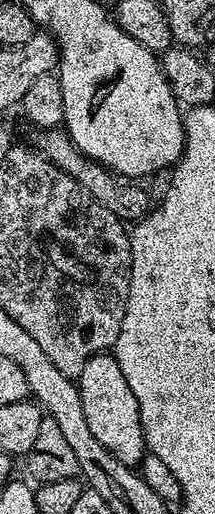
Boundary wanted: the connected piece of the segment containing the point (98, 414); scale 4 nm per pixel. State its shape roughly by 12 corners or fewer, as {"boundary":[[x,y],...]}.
{"boundary":[[109,352],[75,381],[87,428],[123,464],[147,453],[139,400]]}

